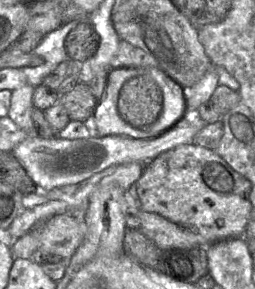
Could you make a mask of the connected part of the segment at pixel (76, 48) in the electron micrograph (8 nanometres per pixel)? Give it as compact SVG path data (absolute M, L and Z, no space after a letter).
M90 22L78 23L67 35L64 47L69 58L83 62L91 58L98 47L98 35Z

